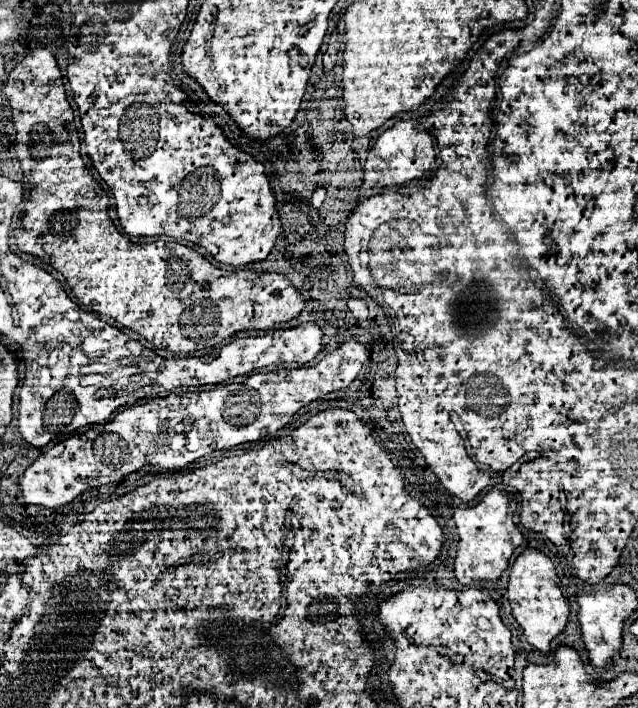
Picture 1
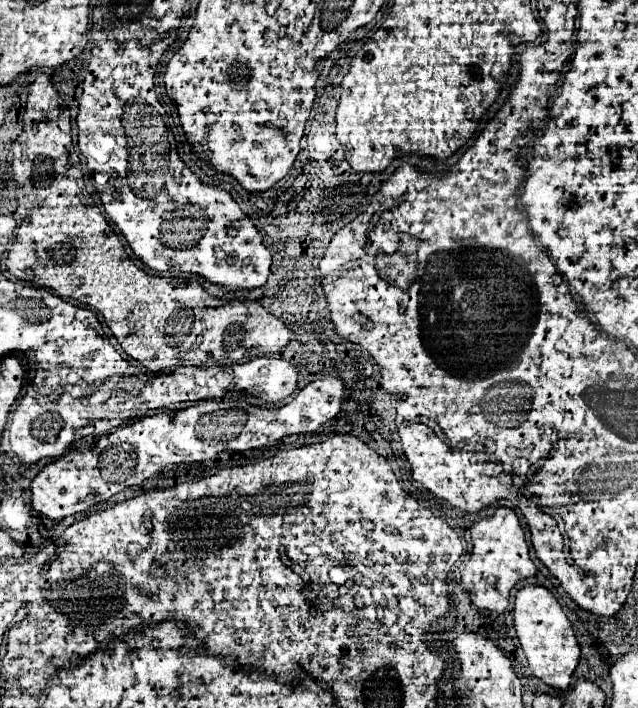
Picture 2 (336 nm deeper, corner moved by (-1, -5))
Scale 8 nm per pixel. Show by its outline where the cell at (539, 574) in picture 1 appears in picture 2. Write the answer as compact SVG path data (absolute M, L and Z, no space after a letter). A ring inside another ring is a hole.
M528 585L516 593L514 601L514 629L520 647L530 663L532 673L554 689L568 689L572 673L580 659L580 645L574 637L572 625L552 593L538 585Z

